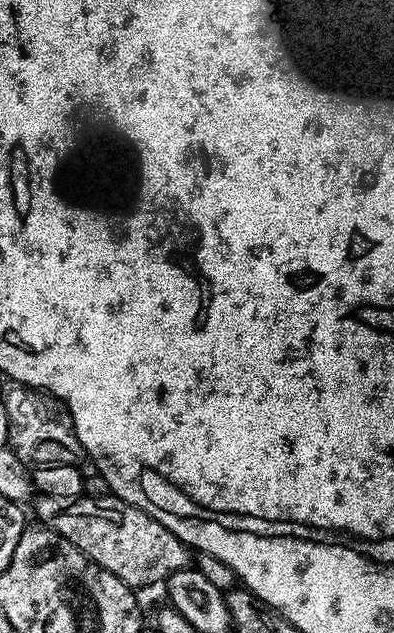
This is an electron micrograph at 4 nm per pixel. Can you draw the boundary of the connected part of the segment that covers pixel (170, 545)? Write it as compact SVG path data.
M111 493L73 499L67 505L58 505L58 500L49 495L40 495L35 503L36 515L40 518L37 520L43 526L57 531L87 559L114 573L114 577L118 577L127 587L141 589L151 583L163 584L175 571L189 566L189 548L177 535L170 533L170 529L142 509L117 499Z

